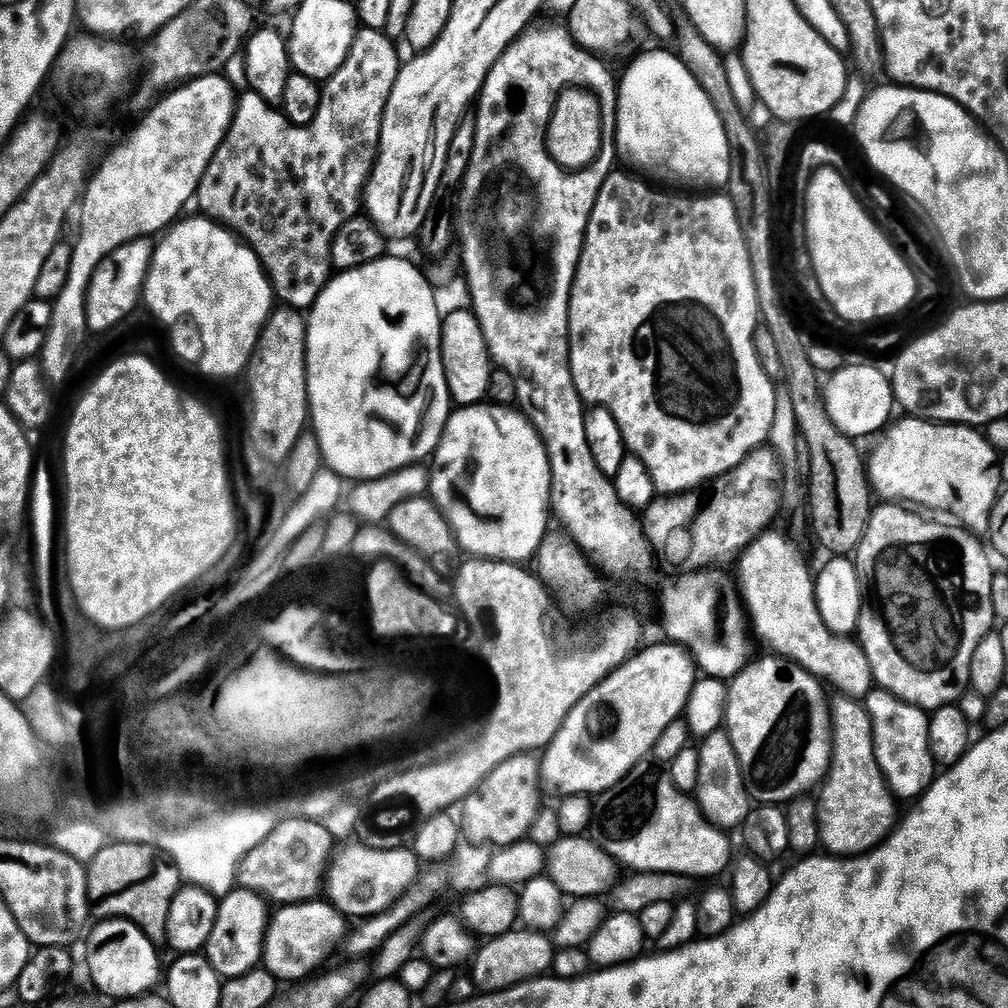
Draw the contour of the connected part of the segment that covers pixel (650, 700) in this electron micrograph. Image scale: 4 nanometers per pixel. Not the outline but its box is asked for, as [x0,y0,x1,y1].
[542,642,698,796]

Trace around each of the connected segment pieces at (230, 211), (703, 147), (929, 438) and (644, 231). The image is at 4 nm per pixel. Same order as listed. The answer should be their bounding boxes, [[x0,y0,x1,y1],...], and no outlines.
[[194,28,402,310],[614,52,734,184],[867,418,1002,534],[568,171,777,497]]

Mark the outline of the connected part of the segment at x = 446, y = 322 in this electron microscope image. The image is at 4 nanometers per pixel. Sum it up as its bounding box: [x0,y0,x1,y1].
[440,308,494,406]

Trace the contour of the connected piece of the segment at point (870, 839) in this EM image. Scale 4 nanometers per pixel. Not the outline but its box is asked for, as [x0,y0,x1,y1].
[819,694,898,858]

